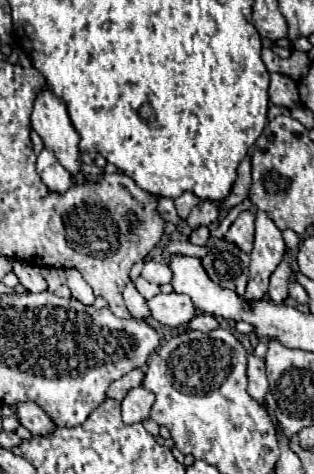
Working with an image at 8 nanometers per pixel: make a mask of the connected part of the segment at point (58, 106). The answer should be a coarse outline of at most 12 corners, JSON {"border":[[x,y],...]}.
{"border":[[38,89],[32,129],[82,183],[78,133],[66,103]]}

